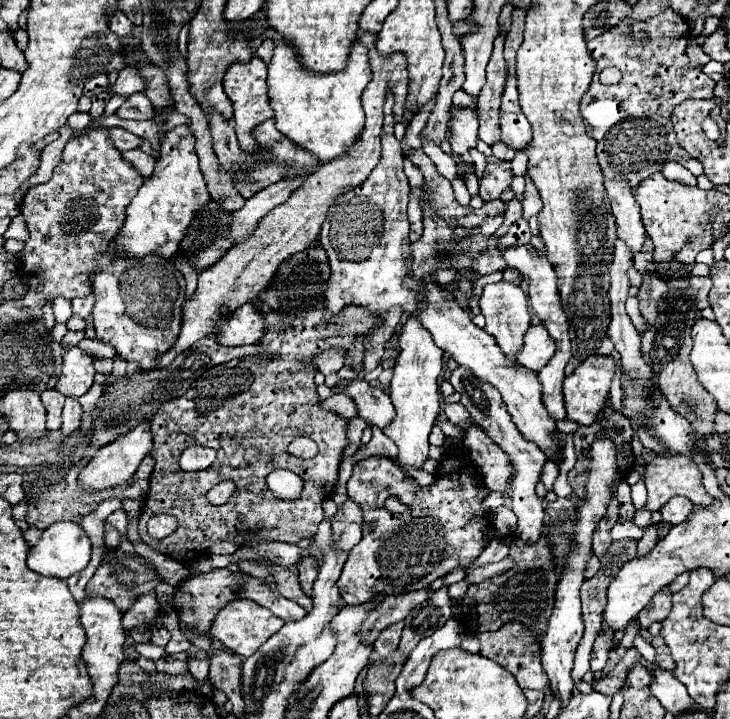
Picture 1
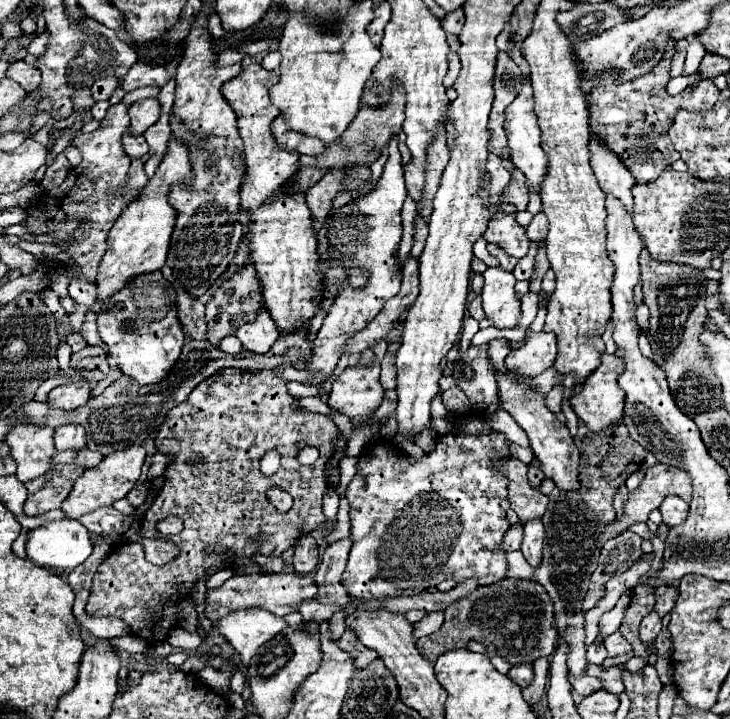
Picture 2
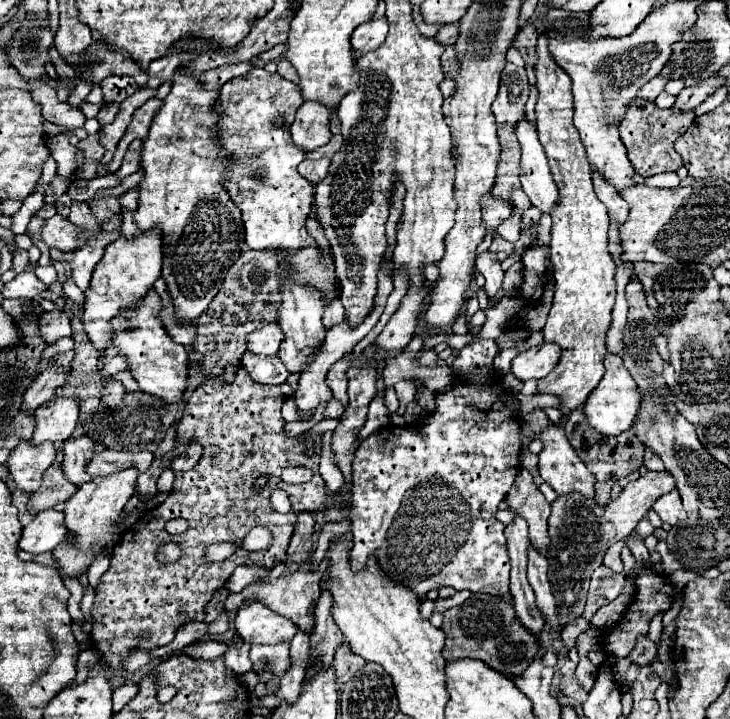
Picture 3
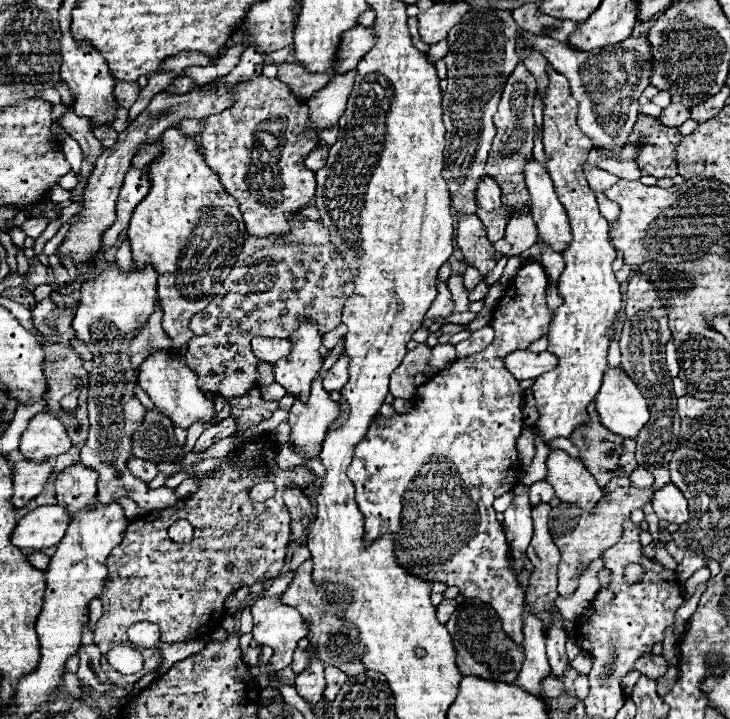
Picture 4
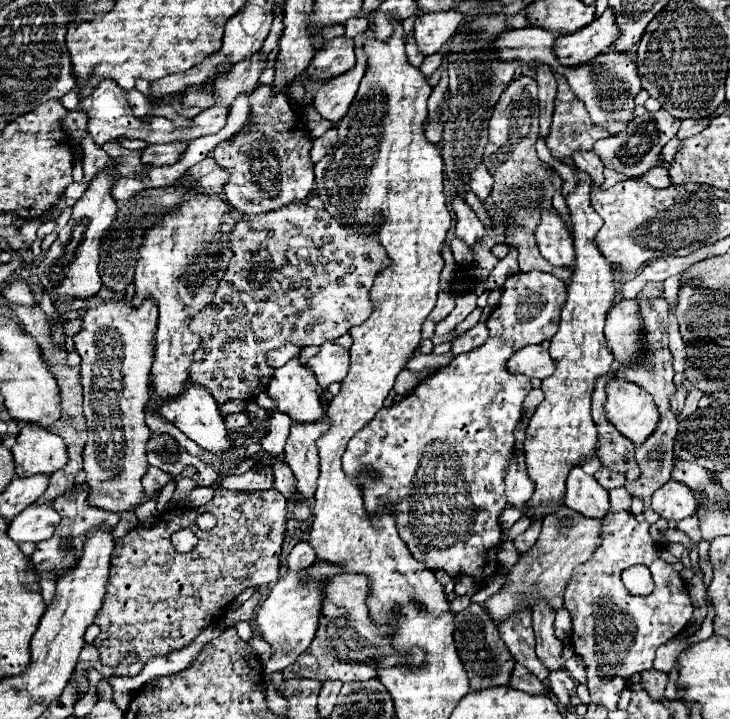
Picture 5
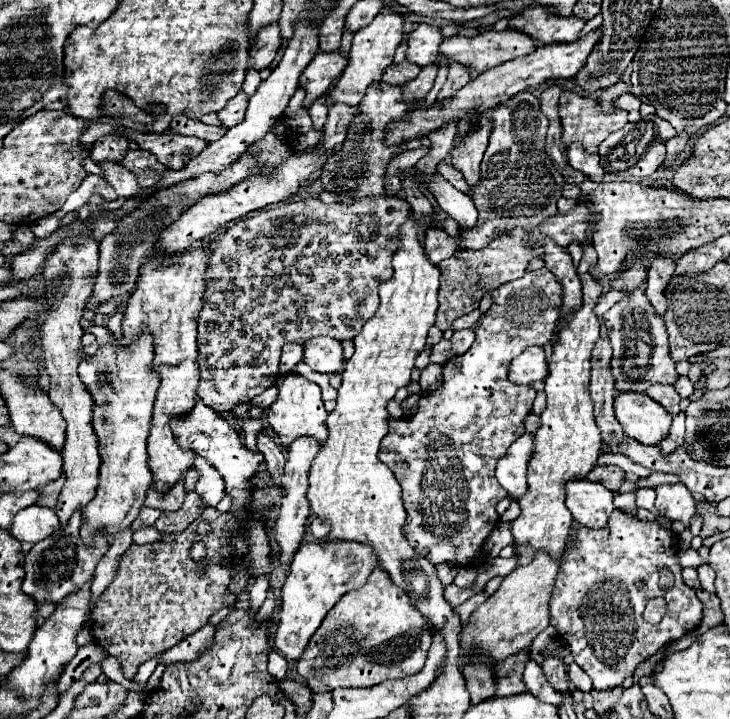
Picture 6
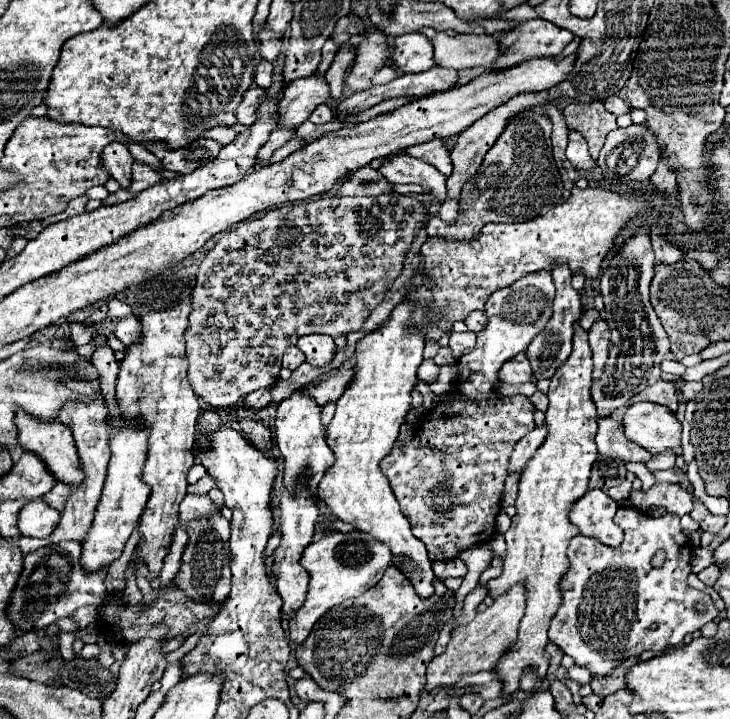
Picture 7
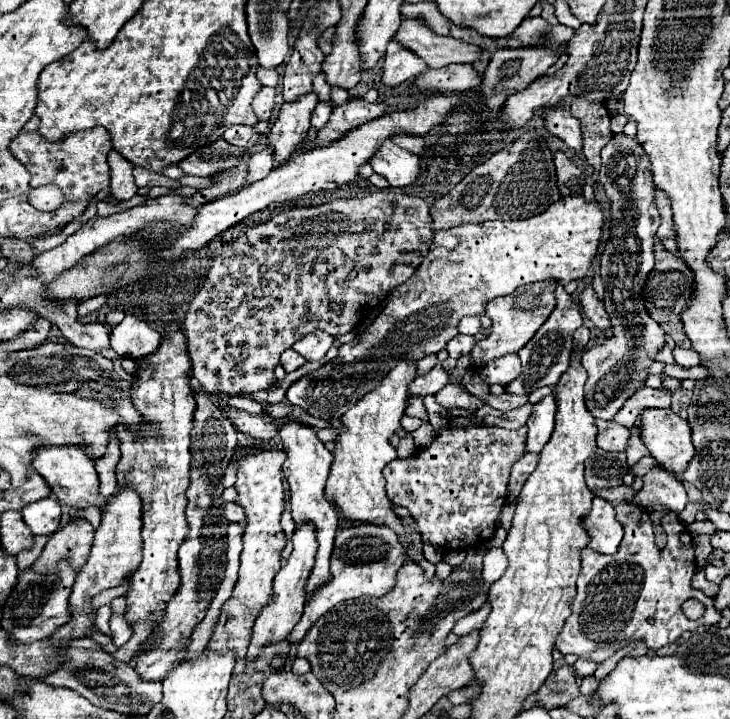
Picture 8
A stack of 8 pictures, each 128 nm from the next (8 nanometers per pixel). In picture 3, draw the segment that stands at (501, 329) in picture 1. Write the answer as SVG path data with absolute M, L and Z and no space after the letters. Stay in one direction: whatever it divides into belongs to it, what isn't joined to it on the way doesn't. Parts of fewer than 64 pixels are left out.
M482 252L478 258L476 258L476 270L486 278L486 292L488 292L488 298L494 298L500 290L502 290L502 282L504 282L504 270L500 266L500 262L496 260L496 254L490 254L490 252Z

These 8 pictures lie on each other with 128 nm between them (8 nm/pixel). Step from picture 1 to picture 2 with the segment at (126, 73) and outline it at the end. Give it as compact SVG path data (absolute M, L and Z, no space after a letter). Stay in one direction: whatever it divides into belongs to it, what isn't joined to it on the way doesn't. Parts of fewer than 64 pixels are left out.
M136 62L126 74L126 78L122 80L122 88L130 92L136 88L144 88L144 86L164 86L168 78L170 76L164 70L164 66L148 66L144 62Z

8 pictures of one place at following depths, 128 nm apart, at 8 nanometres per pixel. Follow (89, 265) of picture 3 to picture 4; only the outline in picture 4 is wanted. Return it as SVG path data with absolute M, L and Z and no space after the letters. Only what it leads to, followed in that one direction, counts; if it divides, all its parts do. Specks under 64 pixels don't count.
M130 168L126 172L126 178L124 178L124 186L122 186L117 206L116 206L116 220L104 234L102 234L102 248L100 250L106 250L110 246L114 246L118 242L118 238L122 236L122 232L129 226L131 216L134 212L134 208L138 206L138 202L146 196L150 188L150 180L148 180L148 174L144 170L136 170L136 168Z

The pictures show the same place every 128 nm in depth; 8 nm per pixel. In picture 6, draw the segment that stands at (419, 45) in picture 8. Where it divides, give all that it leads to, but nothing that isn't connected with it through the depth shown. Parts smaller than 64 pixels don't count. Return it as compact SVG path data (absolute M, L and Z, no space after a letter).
M508 28L504 32L496 32L496 30L480 32L474 38L466 38L466 36L444 38L444 42L440 44L440 54L444 54L448 60L454 60L462 66L466 64L474 72L484 72L484 70L490 70L498 64L508 62L508 60L516 60L520 56L526 56L526 54L534 52L534 48L536 48L536 44L534 44L534 40L530 40L530 36L526 36L524 32L514 32L514 28Z

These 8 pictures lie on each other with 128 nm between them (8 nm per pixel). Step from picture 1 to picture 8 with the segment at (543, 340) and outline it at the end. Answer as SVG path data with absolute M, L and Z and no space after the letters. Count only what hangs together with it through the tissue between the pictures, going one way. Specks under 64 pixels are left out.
M508 354L508 356L502 356L502 358L490 362L488 366L484 366L480 376L486 384L508 386L510 380L518 378L518 372L522 372L522 364L518 360L518 354Z

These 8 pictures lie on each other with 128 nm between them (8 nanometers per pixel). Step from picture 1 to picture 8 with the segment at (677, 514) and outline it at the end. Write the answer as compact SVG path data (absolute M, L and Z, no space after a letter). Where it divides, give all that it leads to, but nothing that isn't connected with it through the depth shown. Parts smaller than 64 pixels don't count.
M652 470L644 478L642 490L634 494L634 504L638 506L650 506L650 504L662 504L670 508L672 512L680 514L688 502L686 490L682 482L672 478L666 470Z

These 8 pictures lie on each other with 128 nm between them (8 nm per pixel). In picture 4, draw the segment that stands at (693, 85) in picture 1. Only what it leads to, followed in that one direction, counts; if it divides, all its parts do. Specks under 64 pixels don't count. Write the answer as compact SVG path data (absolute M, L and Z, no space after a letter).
M638 114L634 134L640 134L644 142L638 142L636 164L642 174L654 178L674 178L678 174L676 148L682 140L678 128L666 128L656 116Z

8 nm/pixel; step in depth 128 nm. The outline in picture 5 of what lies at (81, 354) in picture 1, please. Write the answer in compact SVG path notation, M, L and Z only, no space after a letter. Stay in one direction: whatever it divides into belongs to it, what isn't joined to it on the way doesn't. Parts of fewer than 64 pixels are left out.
M24 424L12 454L18 476L52 474L68 462L68 446L64 438L48 428L38 428L36 424Z

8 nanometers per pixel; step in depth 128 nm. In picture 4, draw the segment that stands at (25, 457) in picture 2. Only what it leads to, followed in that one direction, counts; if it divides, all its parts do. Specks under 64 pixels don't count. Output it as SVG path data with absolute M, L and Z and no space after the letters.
M20 458L14 462L14 470L12 470L12 482L14 482L14 496L12 496L12 504L16 508L22 508L28 500L36 498L46 480L52 474L52 462L44 460L42 464L34 464L34 460L26 460Z

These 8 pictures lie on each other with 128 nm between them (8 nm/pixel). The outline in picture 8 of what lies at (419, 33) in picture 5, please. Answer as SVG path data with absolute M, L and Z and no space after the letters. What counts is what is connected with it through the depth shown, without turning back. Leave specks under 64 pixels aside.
M390 40L384 60L384 74L382 74L382 82L386 86L394 88L400 82L412 80L426 70L428 66L422 58L414 56L414 52L410 52L408 48L402 48L402 44L398 44L396 40Z

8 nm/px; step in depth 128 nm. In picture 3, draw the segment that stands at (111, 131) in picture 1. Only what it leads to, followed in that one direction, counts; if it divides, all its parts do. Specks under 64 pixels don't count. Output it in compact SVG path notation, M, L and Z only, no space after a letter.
M134 140L134 142L130 144L130 148L128 148L128 152L126 152L126 156L124 156L124 160L122 160L120 170L114 172L114 174L120 178L120 182L122 182L128 174L132 174L132 172L138 170L138 166L140 166L140 152L142 152L142 140Z

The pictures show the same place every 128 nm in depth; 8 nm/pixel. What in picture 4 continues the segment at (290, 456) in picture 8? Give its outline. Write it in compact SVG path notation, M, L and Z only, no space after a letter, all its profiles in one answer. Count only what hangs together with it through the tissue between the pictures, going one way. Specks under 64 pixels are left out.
M300 320L296 332L290 336L290 342L290 356L276 362L274 376L286 392L306 400L310 394L310 384L322 366L322 334L318 332L318 324L314 324L314 320Z

